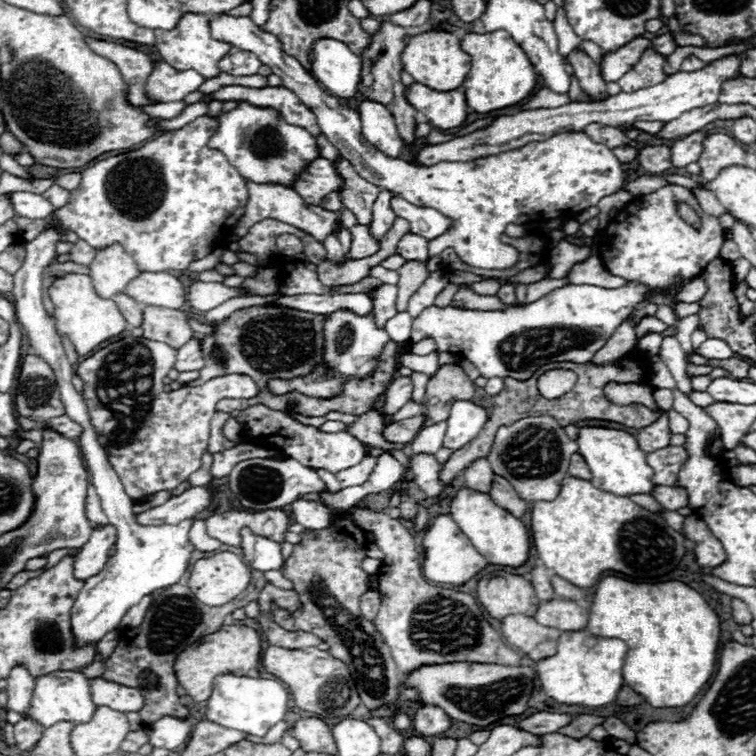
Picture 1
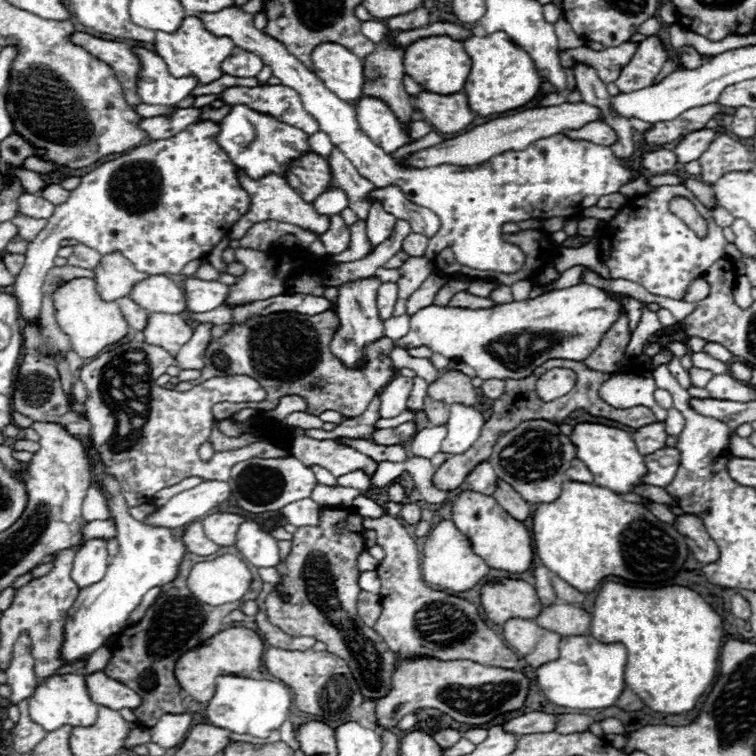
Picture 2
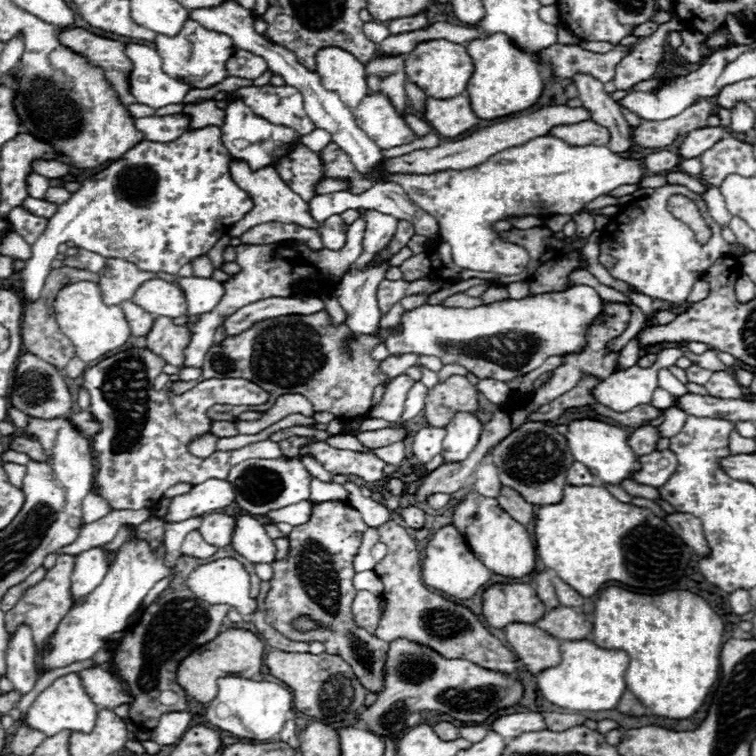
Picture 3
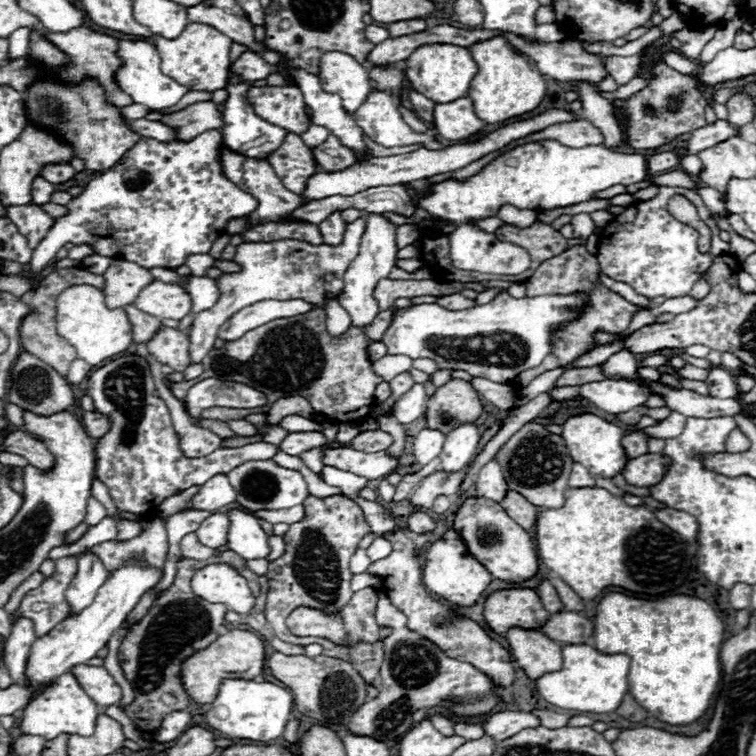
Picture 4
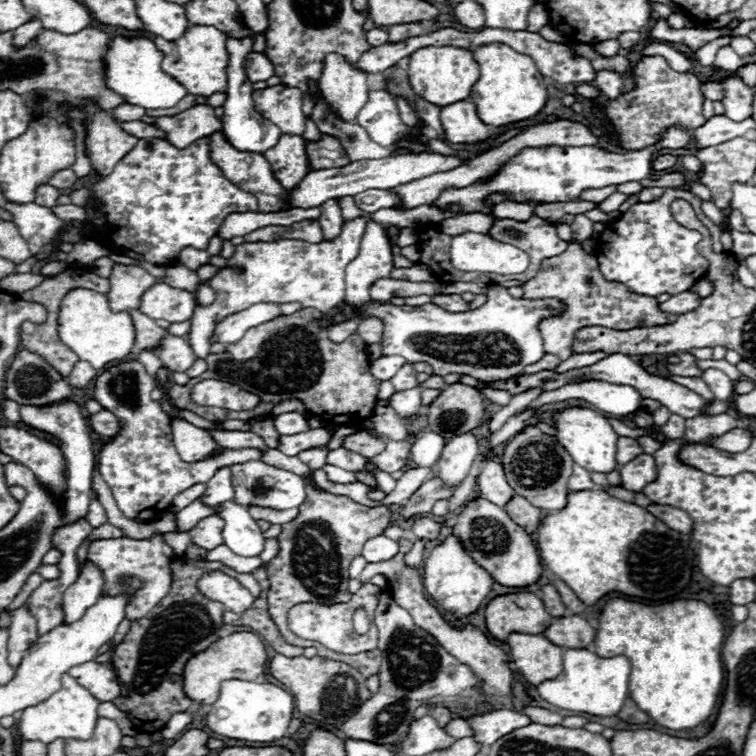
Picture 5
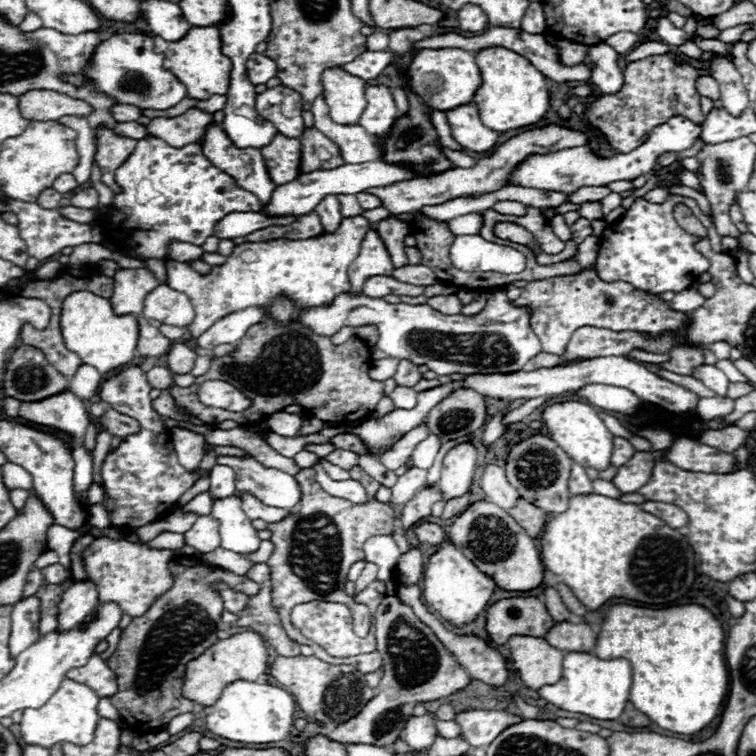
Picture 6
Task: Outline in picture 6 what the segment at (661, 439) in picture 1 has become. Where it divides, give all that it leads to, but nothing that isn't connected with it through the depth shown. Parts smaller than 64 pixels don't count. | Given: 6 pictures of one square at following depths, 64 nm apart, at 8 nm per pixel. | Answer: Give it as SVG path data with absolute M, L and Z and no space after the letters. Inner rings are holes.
M614 438L614 450L612 450L612 466L624 466L634 456L634 446L626 438Z

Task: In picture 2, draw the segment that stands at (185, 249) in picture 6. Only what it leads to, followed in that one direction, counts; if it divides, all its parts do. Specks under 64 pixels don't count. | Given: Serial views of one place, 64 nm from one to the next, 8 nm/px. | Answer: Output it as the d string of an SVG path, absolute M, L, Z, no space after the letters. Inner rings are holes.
M204 262L204 264L198 268L198 272L194 274L194 278L200 278L200 280L218 280L218 278L220 278L220 272L214 270L208 262Z

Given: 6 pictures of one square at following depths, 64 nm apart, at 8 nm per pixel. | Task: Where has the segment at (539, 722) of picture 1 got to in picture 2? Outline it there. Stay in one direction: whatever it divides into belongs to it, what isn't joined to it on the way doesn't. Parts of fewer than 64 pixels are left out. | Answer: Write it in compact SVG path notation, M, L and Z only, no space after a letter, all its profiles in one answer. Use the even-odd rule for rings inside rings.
M530 712L524 716L518 716L510 722L504 722L502 726L508 728L508 732L516 732L516 736L522 734L538 734L538 732L552 732L556 728L558 718L554 714L546 712Z

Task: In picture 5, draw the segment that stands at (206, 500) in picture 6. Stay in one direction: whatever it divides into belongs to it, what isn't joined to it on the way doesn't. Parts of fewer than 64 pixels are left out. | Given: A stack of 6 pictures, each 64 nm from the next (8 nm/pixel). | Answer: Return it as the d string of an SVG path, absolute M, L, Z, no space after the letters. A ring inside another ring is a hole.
M194 500L192 504L188 504L184 510L176 512L176 532L190 532L202 518L212 516L214 510L212 508L204 508L204 504L200 504L200 500Z

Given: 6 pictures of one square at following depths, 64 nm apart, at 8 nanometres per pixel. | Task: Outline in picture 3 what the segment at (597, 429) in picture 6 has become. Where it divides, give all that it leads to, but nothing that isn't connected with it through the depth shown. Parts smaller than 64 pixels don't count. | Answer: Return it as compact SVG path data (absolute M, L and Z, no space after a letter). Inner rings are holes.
M576 420L568 424L568 446L578 462L582 462L602 484L620 486L632 472L640 470L640 462L634 450L628 446L628 432L598 420Z

